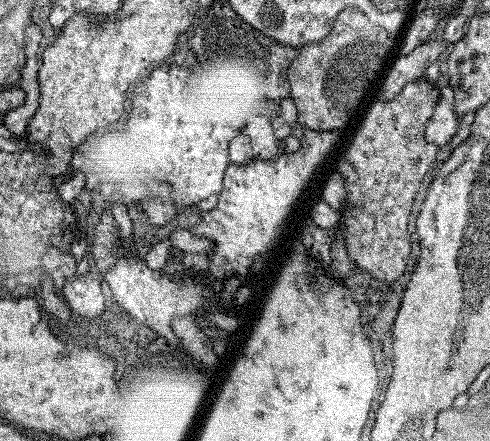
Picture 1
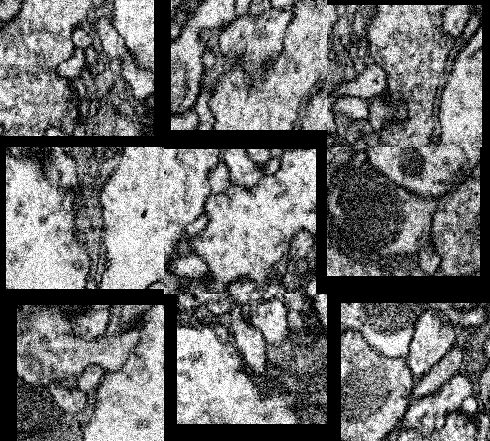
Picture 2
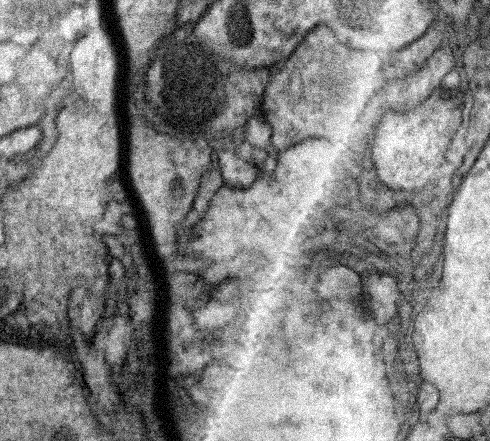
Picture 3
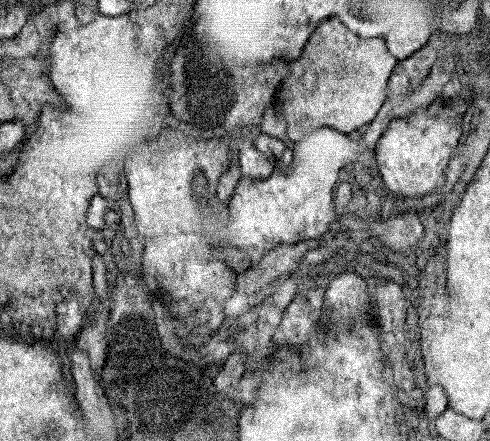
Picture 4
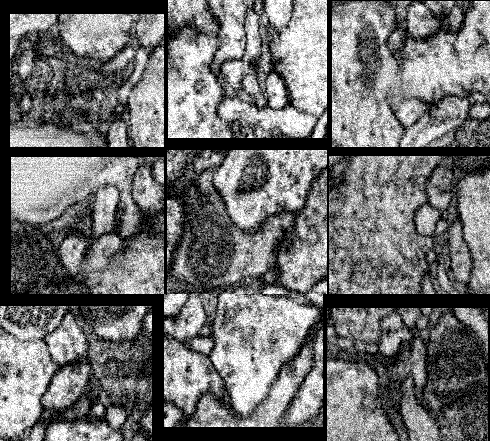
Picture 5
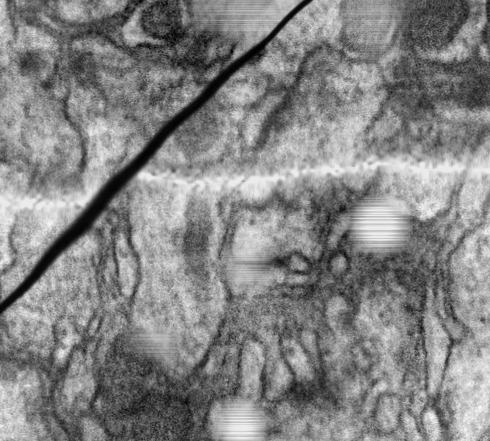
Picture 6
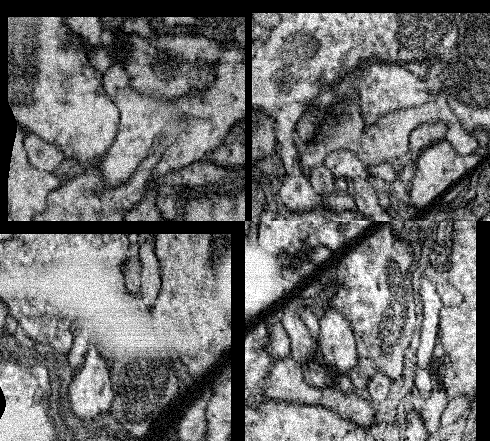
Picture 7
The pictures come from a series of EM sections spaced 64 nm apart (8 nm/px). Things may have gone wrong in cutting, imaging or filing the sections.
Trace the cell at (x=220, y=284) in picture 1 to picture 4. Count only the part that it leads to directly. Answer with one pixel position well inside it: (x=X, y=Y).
(x=293, y=206)

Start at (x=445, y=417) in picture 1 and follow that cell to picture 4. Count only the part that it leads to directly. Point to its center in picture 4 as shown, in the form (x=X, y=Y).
(x=464, y=433)

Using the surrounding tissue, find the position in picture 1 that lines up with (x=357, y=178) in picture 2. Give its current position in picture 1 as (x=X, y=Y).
(x=216, y=24)

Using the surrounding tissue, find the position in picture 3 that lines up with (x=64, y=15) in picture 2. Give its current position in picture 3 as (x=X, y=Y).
(x=91, y=171)

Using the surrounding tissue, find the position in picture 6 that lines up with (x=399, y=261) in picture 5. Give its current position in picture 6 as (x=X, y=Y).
(x=65, y=261)

